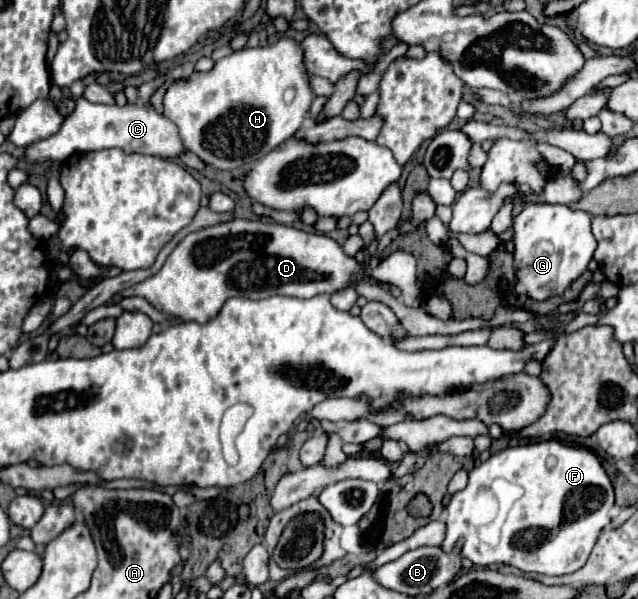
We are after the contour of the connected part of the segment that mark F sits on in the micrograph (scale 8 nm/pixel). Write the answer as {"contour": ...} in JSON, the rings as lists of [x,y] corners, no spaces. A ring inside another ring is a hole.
{"contour":[[[548,440],[548,442],[538,442],[538,444],[524,444],[524,446],[514,446],[514,448],[506,448],[498,454],[492,454],[486,462],[482,462],[480,466],[476,466],[470,474],[468,474],[468,486],[460,492],[456,492],[450,500],[450,504],[446,506],[446,538],[442,542],[442,550],[444,552],[452,552],[456,542],[464,542],[462,544],[462,556],[468,558],[472,564],[476,566],[490,566],[490,564],[510,564],[522,572],[536,572],[536,574],[546,574],[546,576],[562,576],[562,574],[572,574],[578,568],[582,568],[598,540],[600,530],[610,522],[608,518],[608,510],[614,506],[614,490],[610,484],[610,478],[606,476],[600,460],[596,458],[594,452],[590,452],[588,448],[576,448],[576,446],[568,446],[562,444],[558,440]]]}

